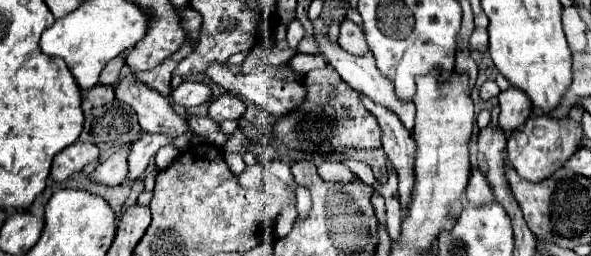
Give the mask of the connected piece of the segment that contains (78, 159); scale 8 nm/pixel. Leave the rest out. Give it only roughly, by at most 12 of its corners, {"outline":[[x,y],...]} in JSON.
{"outline":[[74,142],[56,154],[50,170],[64,182],[86,164],[98,160],[98,148]]}

